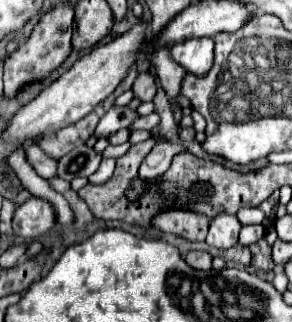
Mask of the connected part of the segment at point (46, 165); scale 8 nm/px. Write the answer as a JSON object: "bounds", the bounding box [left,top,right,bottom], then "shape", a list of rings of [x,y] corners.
{"bounds":[24,144,56,178],"shape":[[[38,144],[26,146],[24,152],[26,152],[26,160],[32,164],[32,168],[36,170],[38,176],[42,176],[42,178],[52,178],[52,176],[56,176],[56,160],[50,158],[50,156],[46,156],[46,154],[40,150]]]}

